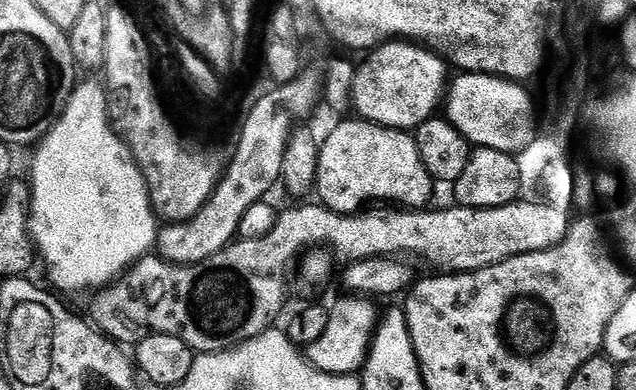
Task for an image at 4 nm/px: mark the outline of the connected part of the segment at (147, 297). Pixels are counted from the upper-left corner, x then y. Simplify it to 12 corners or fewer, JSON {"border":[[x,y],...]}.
{"border":[[517,198],[288,208],[214,258],[149,254],[92,300],[117,341],[230,352],[273,327],[309,249],[477,272],[564,241]]}

